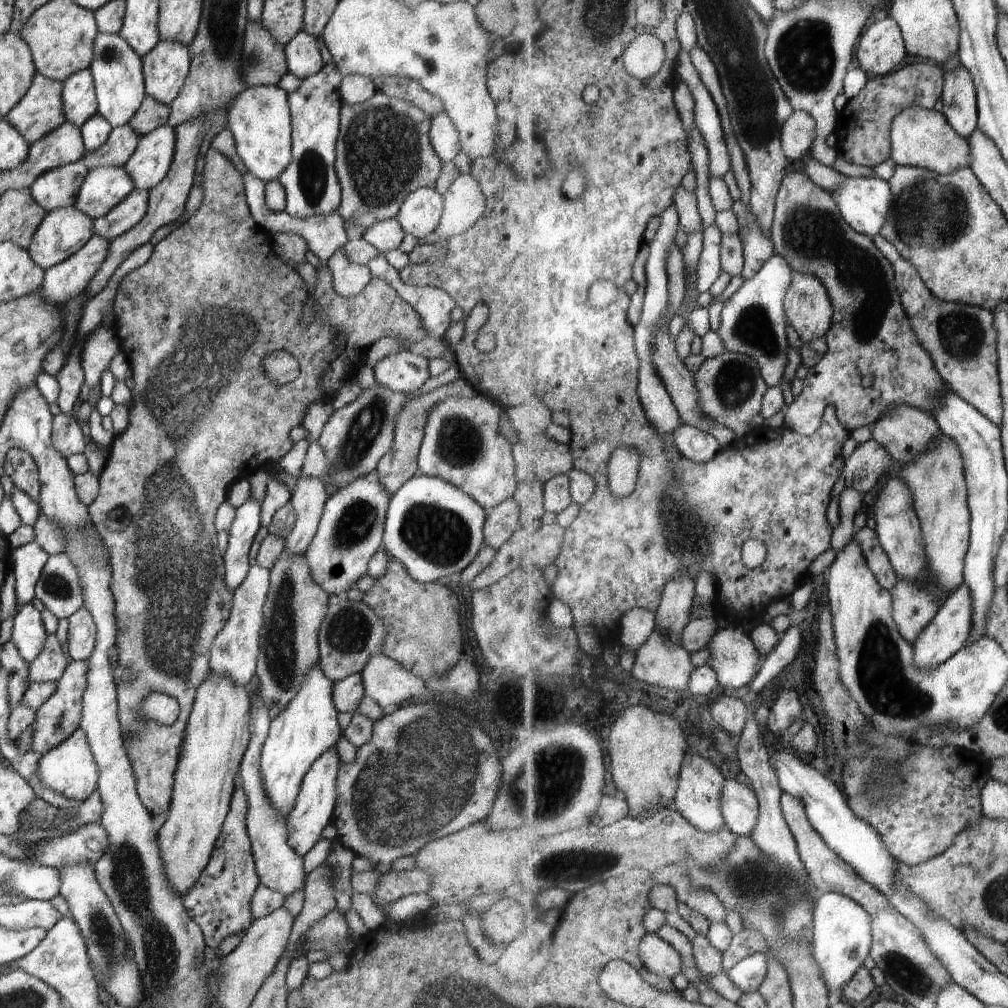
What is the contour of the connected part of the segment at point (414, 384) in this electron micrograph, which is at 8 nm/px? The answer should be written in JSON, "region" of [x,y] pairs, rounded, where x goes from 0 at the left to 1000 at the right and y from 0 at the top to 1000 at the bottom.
{"region":[[[407,348],[383,353],[370,365],[374,379],[397,391],[411,390],[426,373],[426,356]]]}

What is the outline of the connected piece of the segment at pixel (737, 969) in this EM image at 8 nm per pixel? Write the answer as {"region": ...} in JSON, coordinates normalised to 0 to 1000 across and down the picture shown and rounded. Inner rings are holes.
{"region":[[[747,946],[733,954],[722,964],[722,968],[728,972],[728,976],[742,984],[752,984],[755,977],[759,976],[763,969],[763,949],[758,946]]]}

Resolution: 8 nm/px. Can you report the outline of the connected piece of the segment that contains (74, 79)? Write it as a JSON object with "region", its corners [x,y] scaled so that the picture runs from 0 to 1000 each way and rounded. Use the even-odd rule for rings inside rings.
{"region":[[[89,69],[76,71],[63,81],[62,109],[65,122],[73,123],[77,127],[96,112],[93,79]]]}

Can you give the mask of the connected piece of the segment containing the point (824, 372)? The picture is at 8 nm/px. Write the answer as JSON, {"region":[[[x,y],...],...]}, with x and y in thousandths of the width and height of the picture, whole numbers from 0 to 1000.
{"region":[[[786,171],[780,174],[780,179],[776,184],[775,190],[773,191],[771,200],[771,214],[768,220],[768,226],[766,226],[766,236],[769,240],[770,252],[774,254],[778,253],[778,256],[784,260],[787,270],[797,270],[809,272],[812,276],[815,276],[815,280],[819,281],[821,290],[827,300],[827,323],[825,327],[819,331],[819,337],[822,339],[821,351],[817,354],[817,357],[805,365],[802,375],[799,377],[799,386],[797,390],[790,394],[789,398],[784,402],[781,411],[780,423],[785,424],[788,427],[794,429],[797,432],[807,432],[815,425],[817,410],[820,408],[823,402],[829,402],[832,407],[832,413],[835,419],[841,423],[841,429],[849,429],[857,423],[865,423],[871,414],[881,411],[882,405],[891,405],[891,403],[907,403],[907,405],[913,405],[917,409],[923,410],[926,414],[933,403],[933,397],[938,393],[938,389],[942,387],[943,383],[933,373],[929,361],[927,361],[927,355],[923,353],[923,349],[917,345],[917,341],[913,339],[905,318],[899,310],[895,291],[891,288],[890,272],[887,266],[886,260],[871,246],[868,238],[865,238],[863,233],[855,232],[851,230],[842,220],[837,216],[835,210],[833,210],[833,204],[831,204],[830,196],[823,189],[812,185],[812,182],[808,181],[808,178],[799,171]]]}

